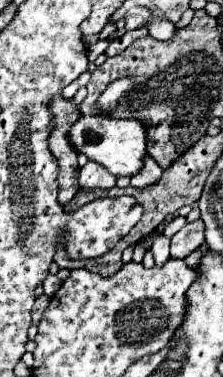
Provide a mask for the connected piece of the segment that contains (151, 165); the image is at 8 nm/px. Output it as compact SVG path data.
M146 158L144 164L142 164L142 172L138 172L138 174L134 174L130 178L130 186L146 188L150 184L156 184L160 180L160 176L162 176L162 168L158 168L156 160L154 158Z

